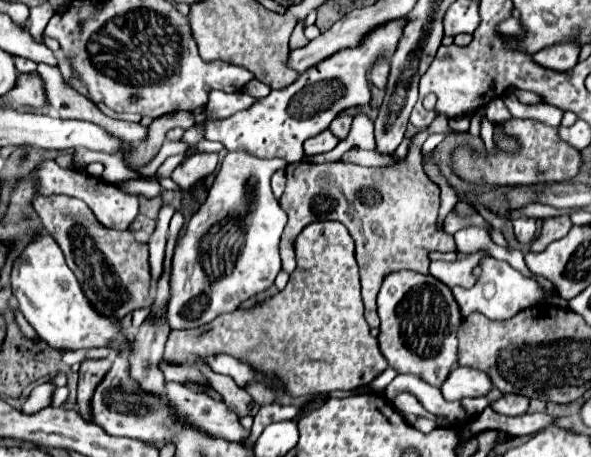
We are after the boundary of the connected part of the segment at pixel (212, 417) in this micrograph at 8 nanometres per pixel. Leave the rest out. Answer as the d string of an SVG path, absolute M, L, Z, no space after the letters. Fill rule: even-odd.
M175 382L167 383L167 397L181 421L191 421L189 425L199 427L207 435L229 441L245 441L251 435L251 431L243 429L239 417L227 409L223 401L211 399L205 393L195 393Z

